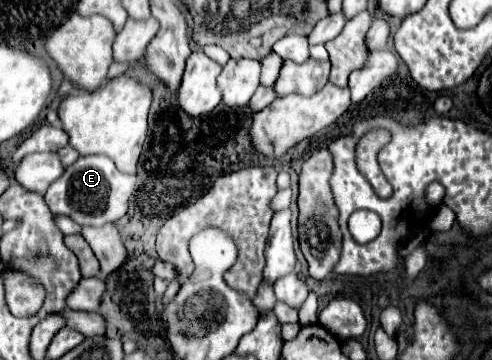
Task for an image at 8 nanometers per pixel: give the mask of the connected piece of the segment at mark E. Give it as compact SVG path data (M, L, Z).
M86 155L66 167L64 175L48 187L44 199L52 213L66 215L78 225L104 225L124 217L136 189L136 175L120 173L106 155Z

